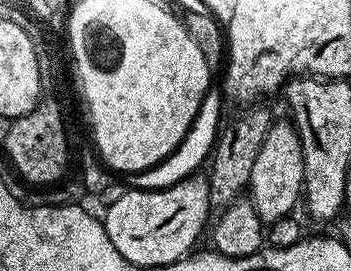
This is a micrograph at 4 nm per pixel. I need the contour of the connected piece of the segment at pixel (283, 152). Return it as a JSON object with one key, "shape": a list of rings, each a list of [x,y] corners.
{"shape":[[[271,122],[268,133],[264,137],[264,145],[260,145],[260,154],[256,157],[256,165],[252,165],[252,177],[248,188],[248,198],[254,204],[256,213],[263,224],[275,223],[278,219],[287,218],[294,206],[299,206],[304,192],[304,153],[300,145],[298,130],[293,122]]]}

